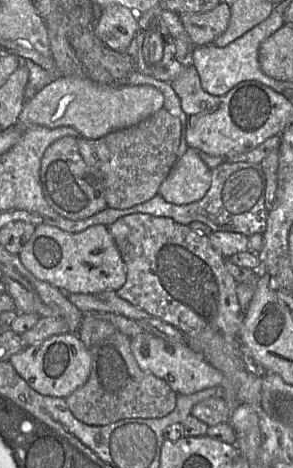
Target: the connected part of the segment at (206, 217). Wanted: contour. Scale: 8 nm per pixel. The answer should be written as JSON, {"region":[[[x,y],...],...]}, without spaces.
{"region":[[[223,162],[211,169],[211,186],[199,201],[175,205],[159,199],[154,210],[156,217],[169,217],[182,225],[201,222],[212,231],[241,233],[247,237],[263,234],[266,229],[267,209],[265,207],[266,177],[261,163]]]}

